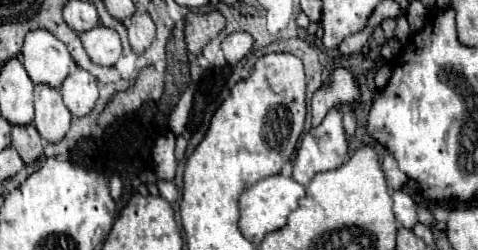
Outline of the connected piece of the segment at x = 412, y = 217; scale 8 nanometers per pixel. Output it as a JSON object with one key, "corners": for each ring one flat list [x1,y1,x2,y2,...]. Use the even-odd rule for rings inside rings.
{"corners":[[394,190,392,192,392,198,394,198,394,214,396,214,396,220,400,222,402,228,412,230,414,224,418,222,414,200,406,192,402,192,402,190]]}

